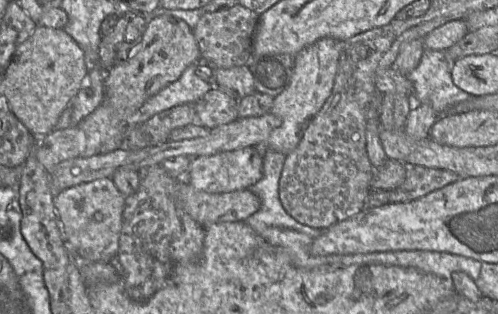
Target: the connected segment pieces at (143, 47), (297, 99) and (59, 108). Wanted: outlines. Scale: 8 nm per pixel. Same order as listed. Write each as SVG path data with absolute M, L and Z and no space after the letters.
M171 16L154 17L147 21L137 49L126 61L105 73L104 102L78 124L86 136L83 157L106 154L124 147L128 136L128 118L150 97L178 80L188 66L196 64L200 59L193 30L186 22Z
M322 38L302 48L294 58L294 71L287 88L275 97L270 113L277 116L281 124L267 138L264 147L285 156L296 149L303 134L329 97L335 76L343 41Z
M37 24L34 32L15 51L2 82L2 91L15 116L35 138L55 130L62 112L84 85L87 75L81 47L64 29Z

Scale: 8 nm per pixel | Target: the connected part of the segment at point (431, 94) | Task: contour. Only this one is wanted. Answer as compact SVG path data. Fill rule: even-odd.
M424 48L417 67L405 75L413 85L410 99L414 103L428 104L436 114L443 115L453 105L471 98L453 83L451 64L444 51Z

